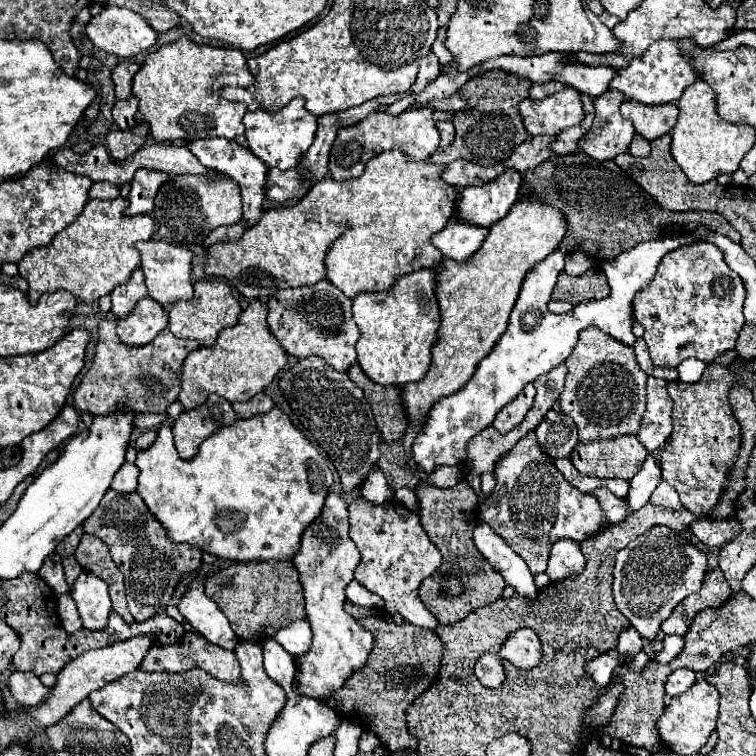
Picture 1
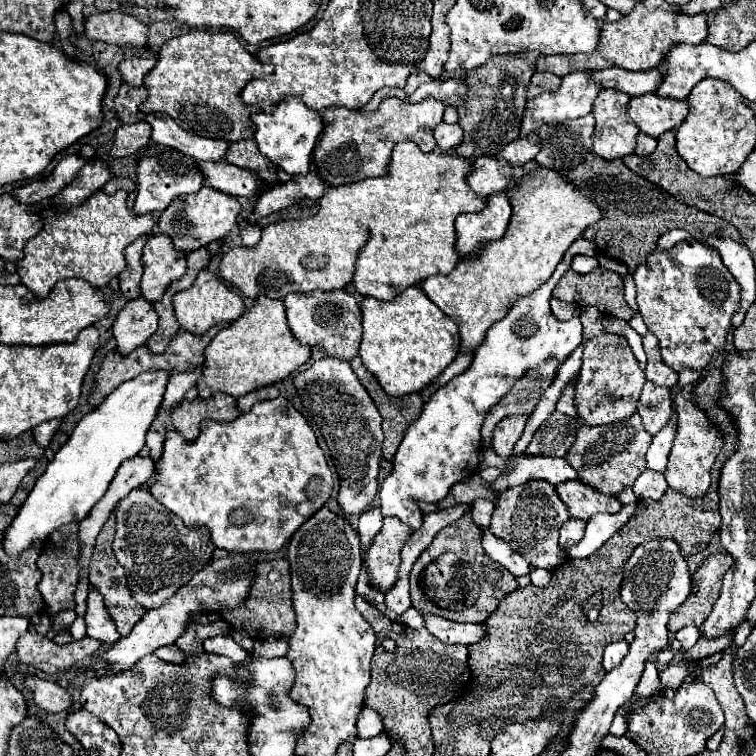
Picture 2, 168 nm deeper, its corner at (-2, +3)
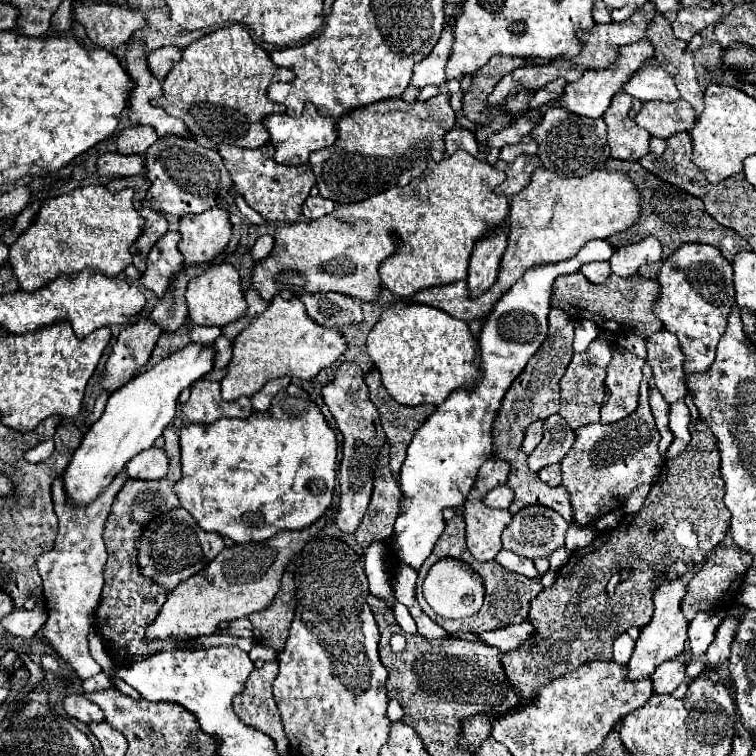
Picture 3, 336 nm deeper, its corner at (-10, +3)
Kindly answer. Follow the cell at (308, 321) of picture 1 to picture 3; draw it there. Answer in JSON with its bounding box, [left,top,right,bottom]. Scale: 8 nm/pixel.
[301,292,363,328]

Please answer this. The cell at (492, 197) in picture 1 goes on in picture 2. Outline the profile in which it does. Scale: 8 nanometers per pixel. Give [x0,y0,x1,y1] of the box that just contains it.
[455,192,511,258]

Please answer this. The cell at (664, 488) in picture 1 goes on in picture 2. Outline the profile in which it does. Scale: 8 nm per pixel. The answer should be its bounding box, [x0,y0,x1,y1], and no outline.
[633,470,667,500]

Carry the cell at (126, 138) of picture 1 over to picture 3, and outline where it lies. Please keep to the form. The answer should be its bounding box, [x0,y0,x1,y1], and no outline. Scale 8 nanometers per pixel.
[117,126,157,154]

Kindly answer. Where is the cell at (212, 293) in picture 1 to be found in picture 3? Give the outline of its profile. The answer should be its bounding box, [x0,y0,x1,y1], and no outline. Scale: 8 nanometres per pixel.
[185,262,247,326]

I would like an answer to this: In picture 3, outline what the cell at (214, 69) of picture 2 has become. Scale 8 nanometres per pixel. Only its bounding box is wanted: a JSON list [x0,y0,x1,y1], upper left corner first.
[155,24,295,148]

